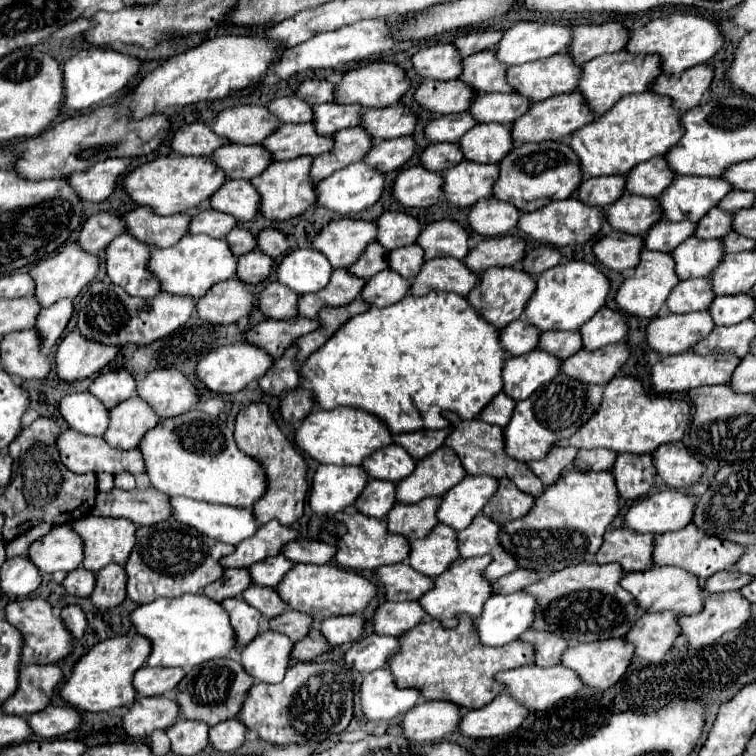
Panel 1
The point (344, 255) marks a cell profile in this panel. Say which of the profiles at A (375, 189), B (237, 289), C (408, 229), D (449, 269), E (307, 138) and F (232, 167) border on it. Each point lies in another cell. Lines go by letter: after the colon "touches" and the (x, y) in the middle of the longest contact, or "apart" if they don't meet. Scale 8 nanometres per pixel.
A: touches (347, 216)
B: apart
C: touches (377, 230)
D: apart
E: apart
F: apart

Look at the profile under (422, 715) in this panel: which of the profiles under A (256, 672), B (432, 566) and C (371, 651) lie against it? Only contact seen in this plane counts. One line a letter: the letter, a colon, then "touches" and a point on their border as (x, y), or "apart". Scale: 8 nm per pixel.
A: apart
B: apart
C: apart

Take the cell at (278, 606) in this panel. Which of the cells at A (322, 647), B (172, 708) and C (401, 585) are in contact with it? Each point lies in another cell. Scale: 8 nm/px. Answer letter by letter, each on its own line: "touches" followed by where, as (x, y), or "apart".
A: apart
B: apart
C: apart

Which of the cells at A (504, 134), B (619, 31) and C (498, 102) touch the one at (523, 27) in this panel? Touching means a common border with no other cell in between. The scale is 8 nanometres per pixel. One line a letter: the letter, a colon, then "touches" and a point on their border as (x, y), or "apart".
A: apart
B: touches (572, 38)
C: apart

